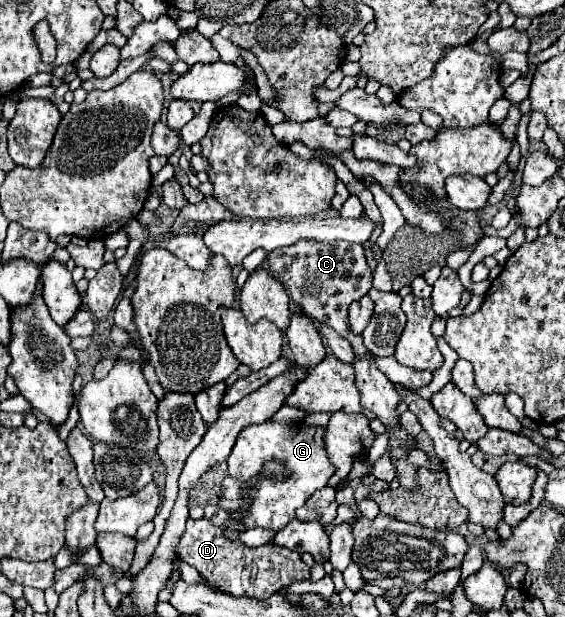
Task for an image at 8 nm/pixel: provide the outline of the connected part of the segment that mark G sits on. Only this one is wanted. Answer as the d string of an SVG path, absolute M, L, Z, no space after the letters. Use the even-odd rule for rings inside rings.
M263 422L257 426L247 426L239 434L227 458L227 466L229 476L239 478L239 482L243 482L243 486L247 486L247 492L251 494L251 506L247 506L247 514L231 514L231 512L227 514L245 528L267 528L267 530L281 530L289 520L293 520L295 510L303 506L315 490L323 488L335 472L323 446L323 428L305 426L303 422L293 424ZM269 460L277 460L285 466L285 470L289 470L285 480L279 480L273 474L271 478L267 478L267 474L263 474L263 466Z

